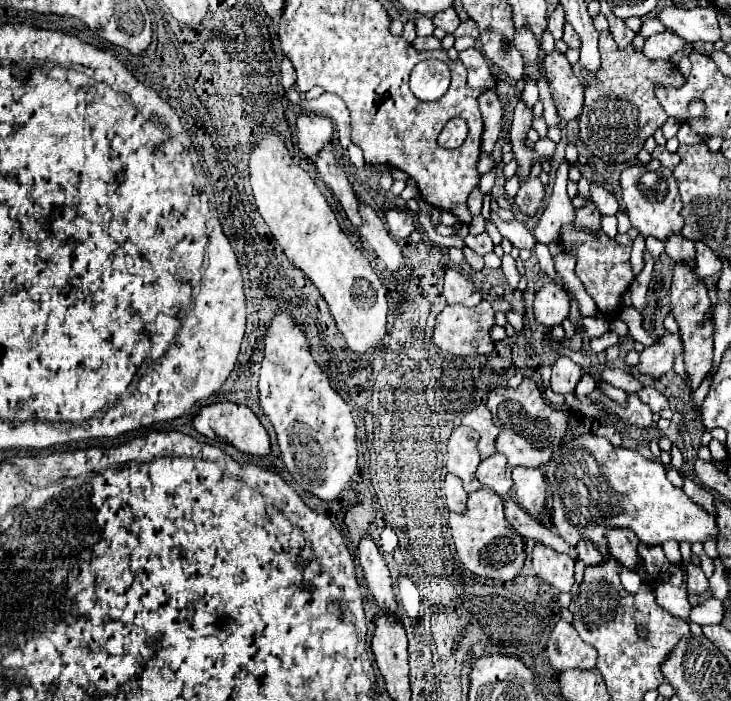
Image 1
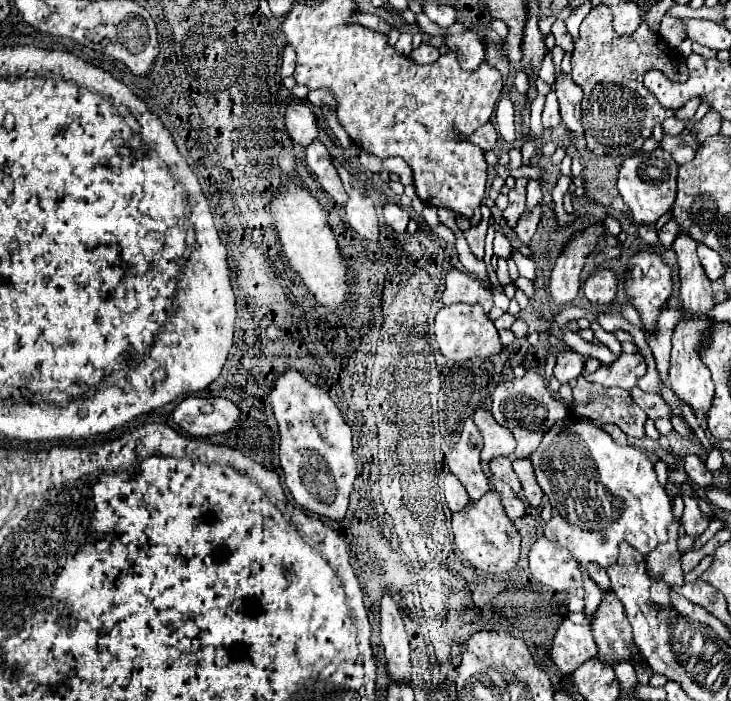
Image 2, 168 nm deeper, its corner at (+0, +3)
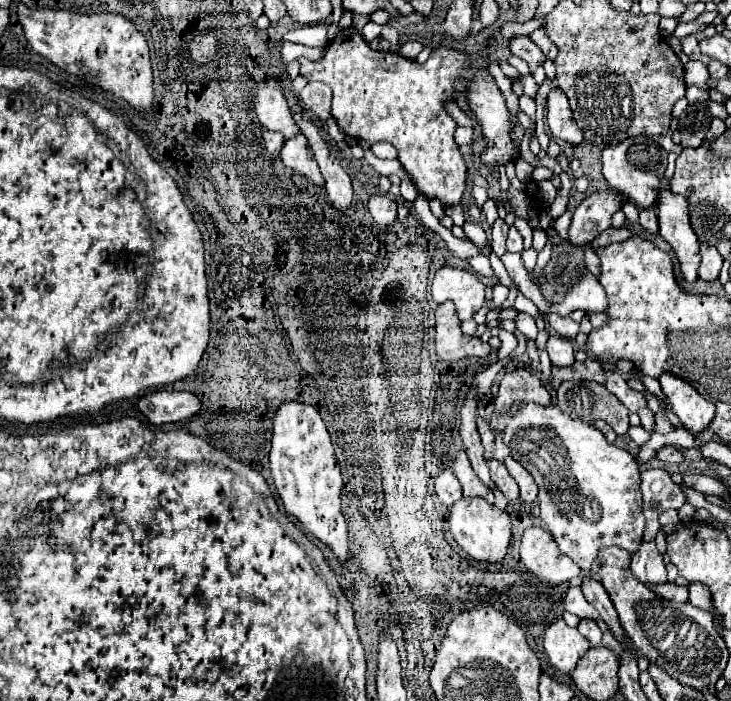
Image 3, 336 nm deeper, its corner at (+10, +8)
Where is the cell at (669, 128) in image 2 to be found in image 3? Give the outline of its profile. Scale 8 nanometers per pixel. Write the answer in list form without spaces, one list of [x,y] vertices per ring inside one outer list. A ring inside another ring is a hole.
[[[696,86],[687,87],[685,95],[688,104],[696,102],[706,102],[710,99],[709,91],[700,90]]]

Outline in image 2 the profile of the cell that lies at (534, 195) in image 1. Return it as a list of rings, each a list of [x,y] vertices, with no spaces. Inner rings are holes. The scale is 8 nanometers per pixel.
[[[538,205],[538,207],[534,207],[532,213],[524,213],[522,219],[520,219],[520,223],[516,225],[514,231],[516,231],[518,239],[522,241],[522,245],[530,245],[530,239],[536,233],[536,227],[540,223],[540,213],[542,213],[542,207]]]

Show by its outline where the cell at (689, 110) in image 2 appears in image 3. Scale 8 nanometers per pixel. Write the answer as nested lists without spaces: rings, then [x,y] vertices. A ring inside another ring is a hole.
[[[690,60],[686,66],[684,66],[684,72],[686,72],[686,84],[688,86],[696,86],[700,90],[710,90],[708,86],[708,68],[702,64],[702,62],[694,62]]]

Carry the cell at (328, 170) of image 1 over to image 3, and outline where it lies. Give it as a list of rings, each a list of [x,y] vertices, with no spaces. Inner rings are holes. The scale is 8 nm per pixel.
[[[298,134],[296,138],[286,140],[286,144],[284,144],[282,152],[280,152],[280,158],[284,160],[284,164],[288,168],[292,168],[294,172],[306,176],[310,182],[314,182],[318,186],[326,184],[316,160],[310,154],[310,148],[308,148],[308,142],[306,142],[304,134]]]

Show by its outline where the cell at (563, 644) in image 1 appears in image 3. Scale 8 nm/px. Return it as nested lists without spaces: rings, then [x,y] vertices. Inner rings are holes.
[[[562,618],[550,624],[544,632],[544,652],[550,666],[558,672],[570,674],[588,648],[590,644],[578,628],[570,628]]]

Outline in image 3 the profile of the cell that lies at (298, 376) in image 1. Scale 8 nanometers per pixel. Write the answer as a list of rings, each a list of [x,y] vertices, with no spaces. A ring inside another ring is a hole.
[[[292,400],[278,406],[272,430],[271,476],[286,512],[296,516],[320,542],[334,550],[340,562],[344,562],[350,554],[348,530],[340,510],[340,490],[344,482],[324,420],[316,412],[316,406]]]

